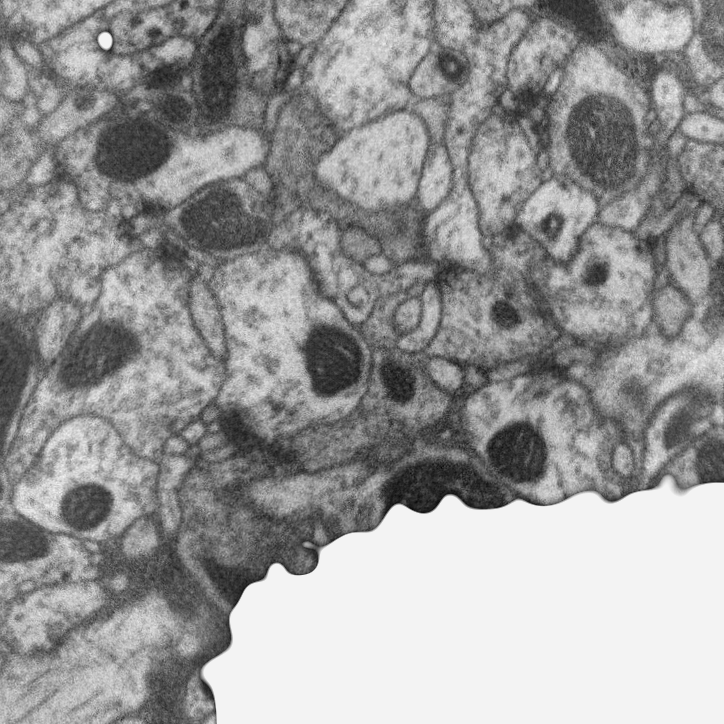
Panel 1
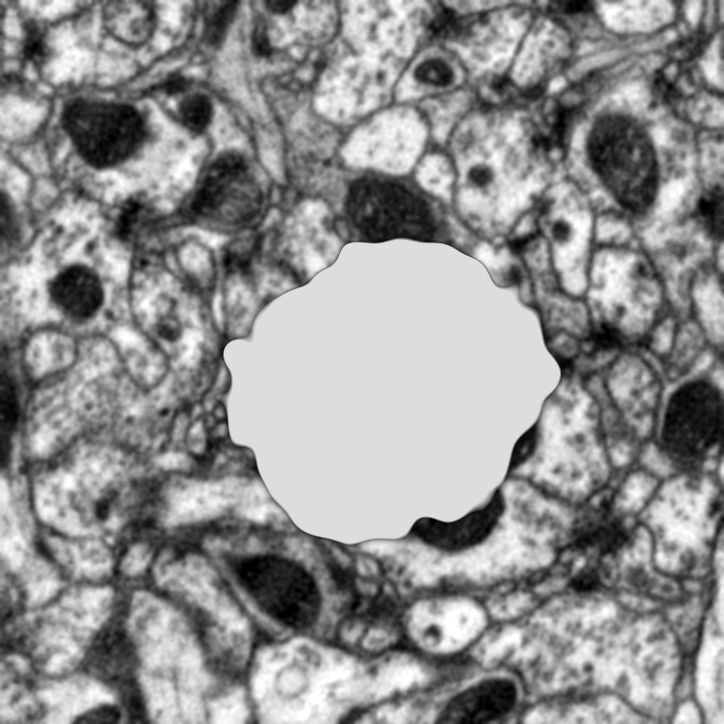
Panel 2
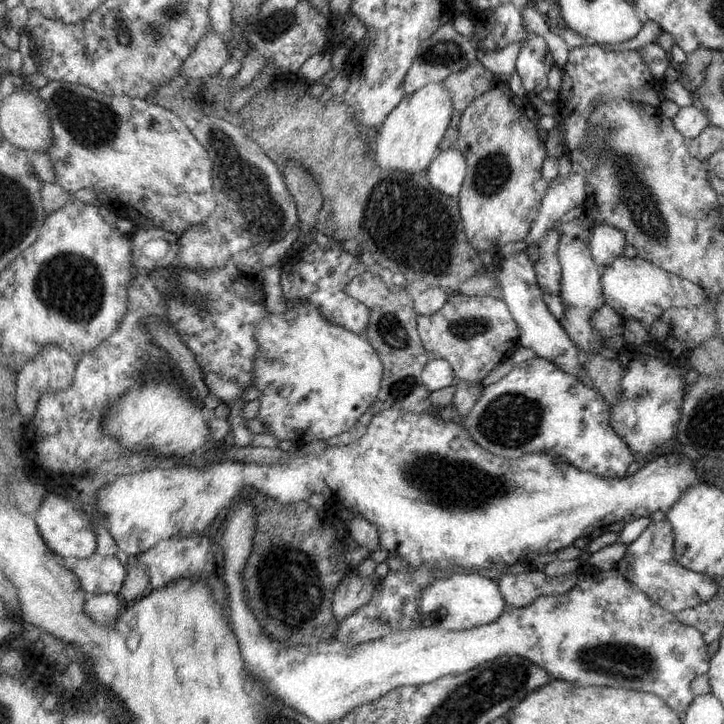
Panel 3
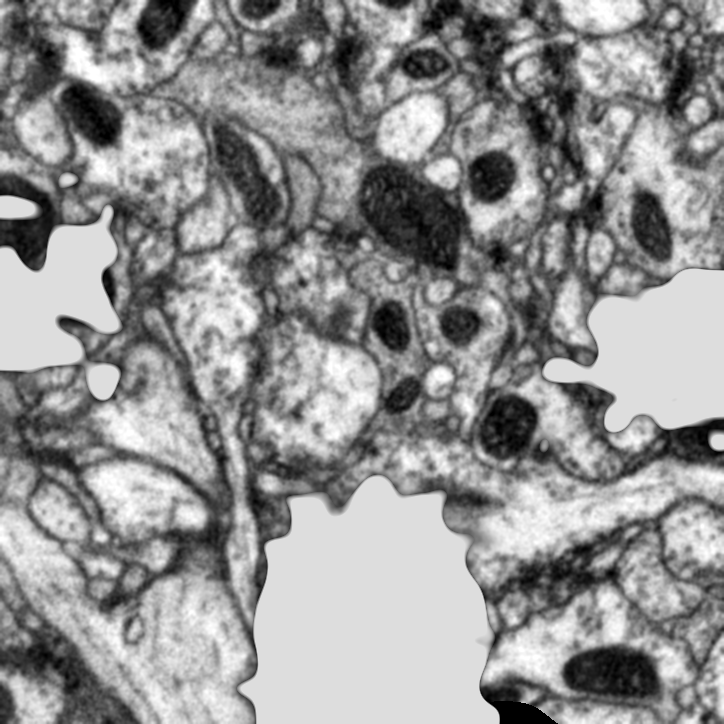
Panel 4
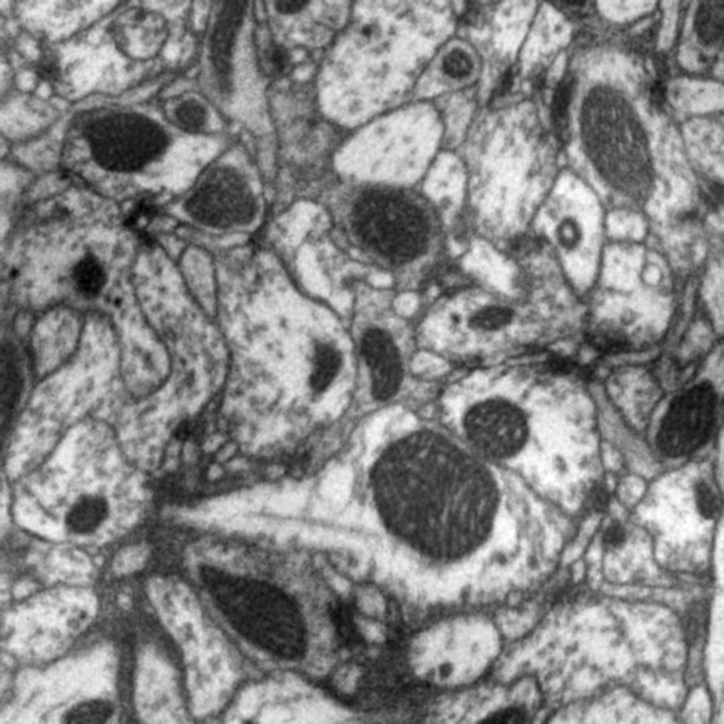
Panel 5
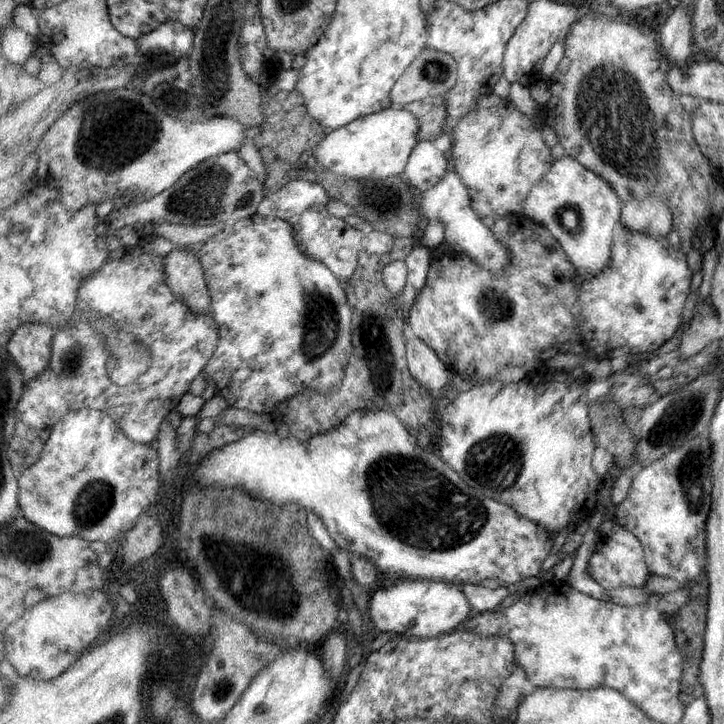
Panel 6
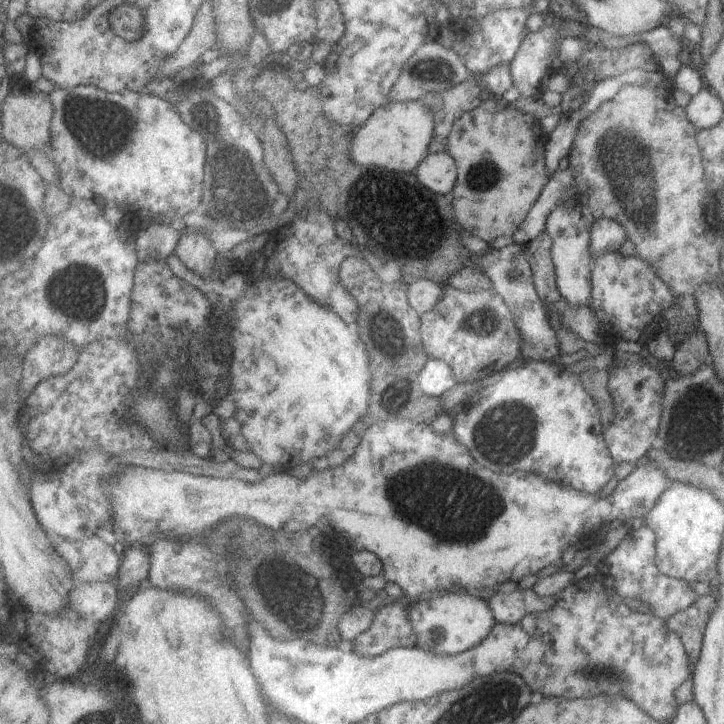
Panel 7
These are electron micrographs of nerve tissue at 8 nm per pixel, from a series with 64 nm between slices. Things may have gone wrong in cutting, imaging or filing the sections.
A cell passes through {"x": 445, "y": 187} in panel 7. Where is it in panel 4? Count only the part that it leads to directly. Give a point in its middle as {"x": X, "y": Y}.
{"x": 445, "y": 172}

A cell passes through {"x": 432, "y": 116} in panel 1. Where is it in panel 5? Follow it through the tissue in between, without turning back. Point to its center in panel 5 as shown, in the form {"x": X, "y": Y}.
{"x": 460, "y": 110}

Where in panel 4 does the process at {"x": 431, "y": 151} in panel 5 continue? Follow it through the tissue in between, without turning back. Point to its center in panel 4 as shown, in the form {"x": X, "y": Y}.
{"x": 404, "y": 134}

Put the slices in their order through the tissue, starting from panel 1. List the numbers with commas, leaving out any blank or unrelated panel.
1, 6, 5, 2, 7, 3, 4

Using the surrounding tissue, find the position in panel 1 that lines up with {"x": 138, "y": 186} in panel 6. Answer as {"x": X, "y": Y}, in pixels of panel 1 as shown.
{"x": 157, "y": 199}

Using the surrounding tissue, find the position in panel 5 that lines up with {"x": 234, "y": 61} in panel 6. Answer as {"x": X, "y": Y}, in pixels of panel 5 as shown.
{"x": 239, "y": 64}

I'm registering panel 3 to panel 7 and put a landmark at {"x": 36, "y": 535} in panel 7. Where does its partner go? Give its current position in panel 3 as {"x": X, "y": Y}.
{"x": 43, "y": 554}

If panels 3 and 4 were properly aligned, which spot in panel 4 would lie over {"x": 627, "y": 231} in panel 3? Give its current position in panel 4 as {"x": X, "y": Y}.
{"x": 623, "y": 231}

